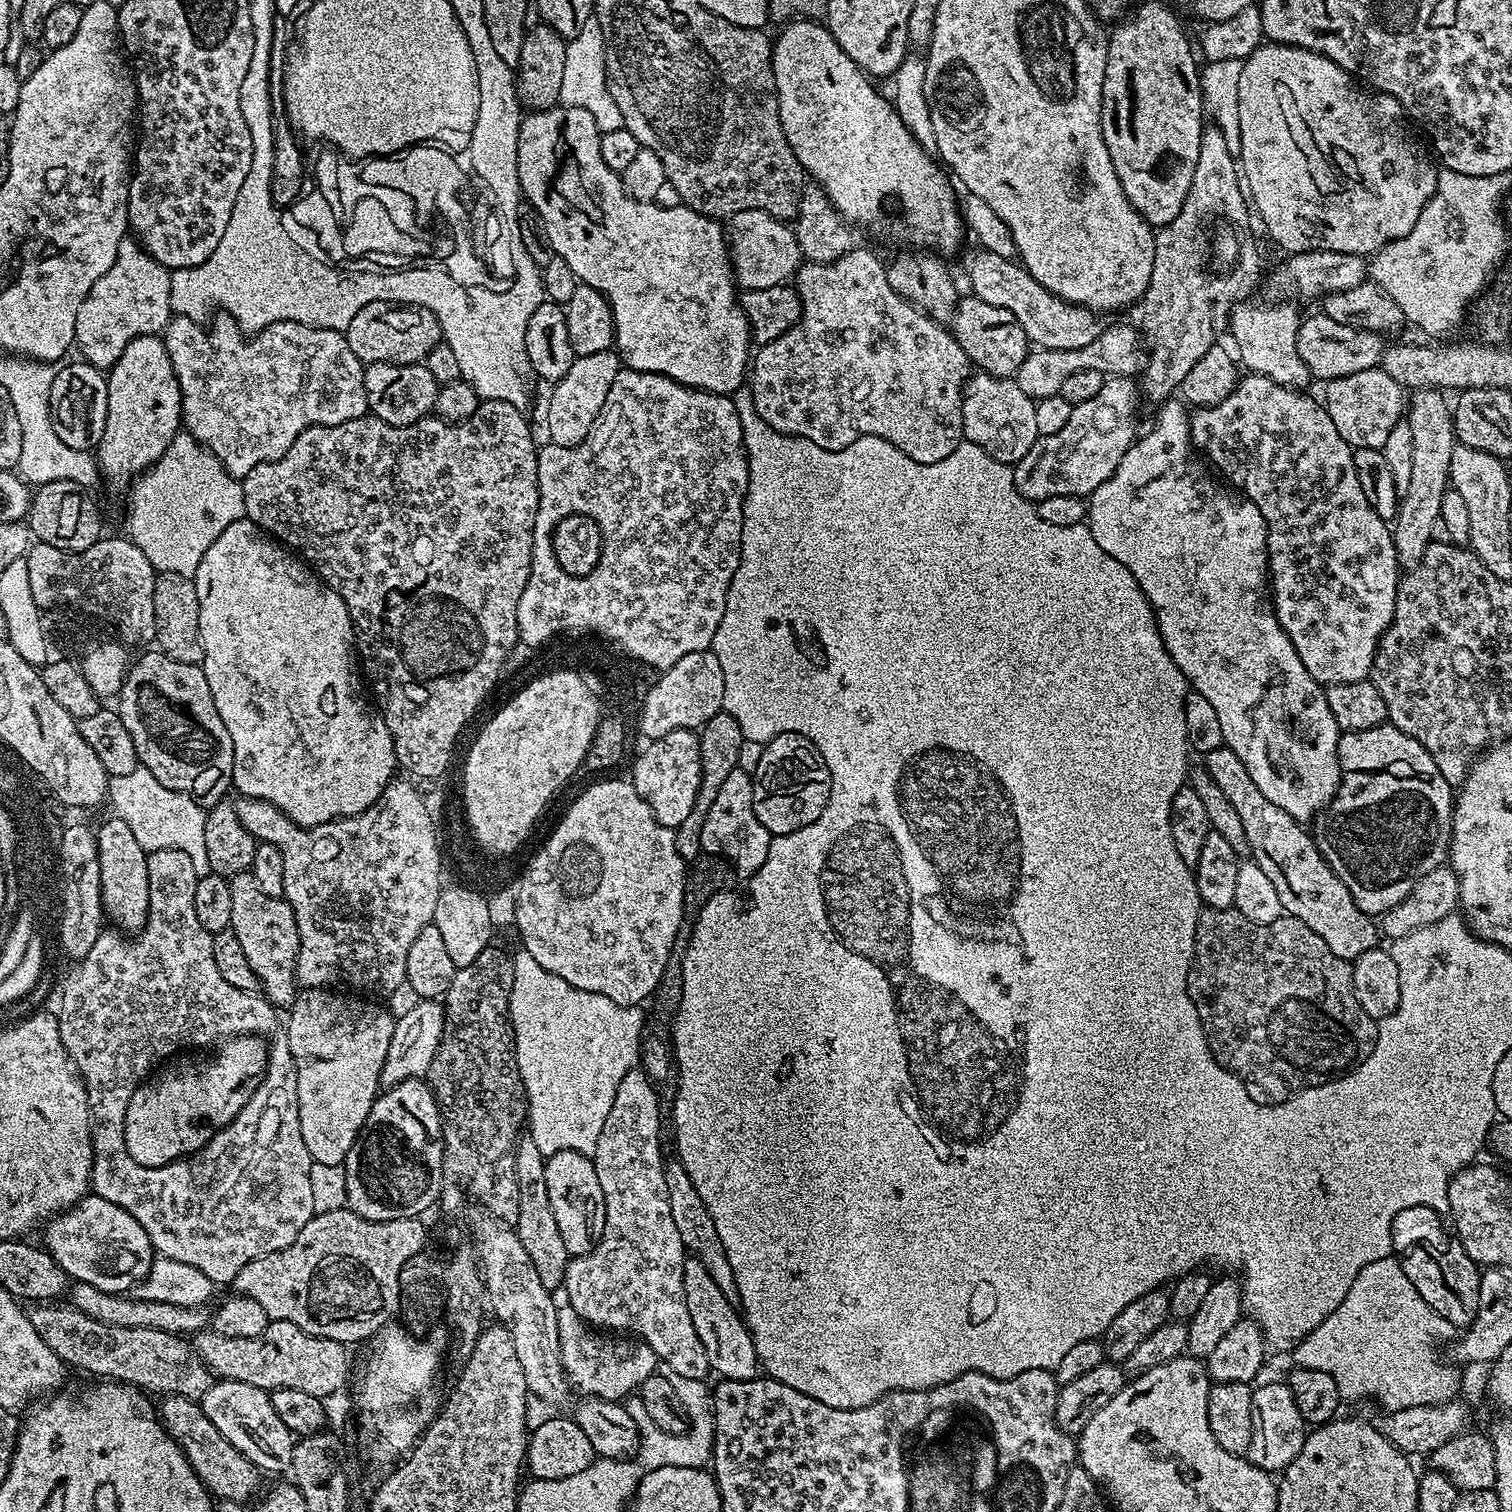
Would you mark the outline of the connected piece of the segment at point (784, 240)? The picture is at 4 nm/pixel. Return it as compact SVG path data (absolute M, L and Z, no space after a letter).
M742 210L730 218L730 259L734 279L744 290L766 290L766 286L791 281L802 263L795 231L762 210Z

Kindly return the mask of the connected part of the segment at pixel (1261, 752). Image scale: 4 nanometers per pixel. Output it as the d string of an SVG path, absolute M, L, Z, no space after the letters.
M1176 398L1163 401L1159 408L1160 413L1156 416L1156 425L1145 436L1143 433L1130 445L1122 462L1118 462L1114 474L1106 478L1106 482L1102 482L1102 486L1098 486L1098 490L1094 490L1091 496L1087 497L1086 527L1092 531L1092 543L1102 546L1102 550L1106 550L1110 558L1122 562L1122 566L1126 566L1126 570L1134 574L1142 594L1146 594L1150 602L1152 613L1156 615L1156 625L1170 658L1176 663L1178 670L1182 670L1191 691L1202 694L1202 697L1214 706L1215 713L1218 714L1219 725L1222 726L1224 744L1230 750L1234 750L1238 758L1242 758L1242 766L1246 766L1250 778L1254 778L1254 786L1258 786L1258 790L1262 790L1262 794L1266 794L1266 798L1274 802L1274 806L1286 810L1286 814L1290 814L1295 820L1311 821L1317 812L1331 805L1332 797L1336 795L1336 789L1340 786L1342 773L1340 759L1336 757L1336 747L1342 735L1340 727L1334 722L1334 714L1330 714L1330 706L1324 697L1325 689L1309 674L1306 666L1302 666L1302 658L1298 658L1298 650L1294 650L1294 642L1290 642L1290 638L1282 630L1276 617L1274 601L1270 595L1268 532L1236 532L1232 526L1226 528L1224 524L1220 524L1220 520L1218 522L1216 520L1198 522L1198 532L1174 532L1174 488L1184 488L1184 472L1186 472L1184 462L1190 462L1193 459L1188 451L1192 439L1192 431L1188 425L1190 412Z

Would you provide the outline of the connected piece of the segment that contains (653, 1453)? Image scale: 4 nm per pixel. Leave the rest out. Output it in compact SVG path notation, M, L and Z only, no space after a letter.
M664 1368L662 1375L670 1382L670 1386L674 1386L674 1390L678 1390L678 1398L684 1408L688 1429L677 1434L654 1426L650 1414L646 1414L646 1406L642 1406L639 1395L629 1395L626 1400L626 1407L630 1418L634 1418L636 1428L640 1431L638 1463L644 1470L661 1468L662 1466L705 1467L712 1459L712 1441L716 1438L716 1417L712 1411L709 1385L703 1380L682 1378L682 1374L674 1374L674 1370L669 1368Z

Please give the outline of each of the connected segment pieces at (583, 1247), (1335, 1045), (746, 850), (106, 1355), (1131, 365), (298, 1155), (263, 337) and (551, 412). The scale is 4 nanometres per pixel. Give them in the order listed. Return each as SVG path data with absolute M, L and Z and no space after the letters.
M562 1150L545 1159L544 1173L550 1210L554 1210L554 1222L558 1222L562 1242L568 1244L569 1257L585 1256L600 1239L606 1222L604 1195L602 1186L598 1186L596 1165L585 1153Z
M1205 907L1198 918L1196 937L1194 938L1194 954L1192 955L1192 969L1188 972L1188 996L1194 1002L1200 1025L1204 1027L1204 1033L1208 1039L1208 1045L1212 1051L1212 1057L1220 1063L1221 1068L1228 1068L1239 1076L1249 1087L1250 1098L1254 1098L1260 1104L1269 1103L1267 1096L1260 1087L1264 1080L1268 1084L1281 1084L1288 1090L1303 1090L1313 1088L1319 1084L1325 1084L1336 1080L1356 1068L1363 1060L1370 1058L1370 1054L1376 1045L1377 1021L1366 1010L1362 1010L1362 1002L1358 1002L1358 994L1354 990L1354 978L1352 977L1352 964L1349 961L1338 958L1306 922L1290 915L1282 915L1274 922L1259 924L1250 922L1250 918L1242 918L1242 914L1236 907L1231 908L1209 908Z
M738 766L730 772L725 785L721 787L718 797L714 800L703 826L701 849L712 848L712 851L728 852L737 860L737 864L744 864L744 868L756 868L760 860L768 857L772 835L757 820L756 812L753 810L754 778L743 768Z
M40 1302L35 1305L36 1309L28 1312L30 1322L34 1330L58 1354L58 1358L64 1360L65 1365L76 1368L82 1368L86 1372L94 1372L100 1376L98 1378L107 1378L112 1382L123 1382L128 1386L135 1386L141 1390L147 1390L149 1393L160 1392L164 1396L185 1396L187 1400L197 1402L203 1401L206 1390L210 1390L214 1383L214 1373L204 1359L196 1353L195 1347L188 1344L187 1339L179 1335L154 1330L153 1328L127 1328L126 1326L114 1326L106 1322L98 1322L86 1314L82 1314L74 1306L60 1304L62 1302Z
M1116 324L1105 327L1102 334L1098 334L1098 338L1094 338L1094 342L1089 342L1087 346L1082 346L1078 350L1054 350L1053 348L1036 348L1029 351L1028 356L1023 360L1022 366L1016 372L1014 377L1016 384L1021 387L1022 392L1032 399L1044 399L1046 397L1059 395L1062 383L1066 382L1066 378L1079 372L1079 370L1098 370L1112 378L1129 377L1132 371L1139 369L1142 364L1142 352L1140 356L1140 336L1128 324Z
M280 1034L270 1040L266 1075L255 1085L250 1096L250 1106L245 1107L231 1124L223 1130L217 1131L200 1151L193 1152L190 1156L175 1160L172 1164L163 1164L161 1168L147 1168L141 1164L137 1168L112 1168L112 1202L114 1202L114 1206L126 1210L140 1223L142 1230L146 1230L153 1249L161 1257L197 1267L216 1286L222 1286L222 1284L228 1286L238 1274L238 1270L242 1270L242 1266L246 1266L246 1262L290 1246L290 1242L294 1242L294 1238L298 1238L302 1226L306 1226L306 1222L312 1220L314 1197L310 1191L310 1166L313 1162L311 1154L306 1150L306 1142L302 1142L302 1126L298 1118L298 1074L294 1066L294 1054L290 1054L287 1035Z
M220 314L220 317L213 322L209 332L203 328L204 326L203 323L191 320L189 316L173 315L163 330L162 339L170 362L174 366L174 374L178 378L183 427L212 455L219 458L220 465L231 476L246 477L250 474L250 470L254 470L254 466L282 458L282 454L286 454L286 450L290 450L290 446L294 446L294 438L298 438L298 434L302 434L307 428L312 428L316 424L334 426L342 422L350 422L359 416L369 415L366 386L364 385L365 365L361 364L360 359L354 354L354 350L350 350L348 337L343 331L334 328L316 328L312 324L283 320L274 322L269 328L261 328L259 332L247 336L244 329L237 324L236 319L227 314Z
M612 350L576 357L568 373L555 381L553 388L556 389L548 400L547 439L551 443L573 448L586 438L586 434L590 434L590 426L594 426L606 402L606 394L610 394L610 386L614 386L614 378L619 374L621 367L619 355Z

